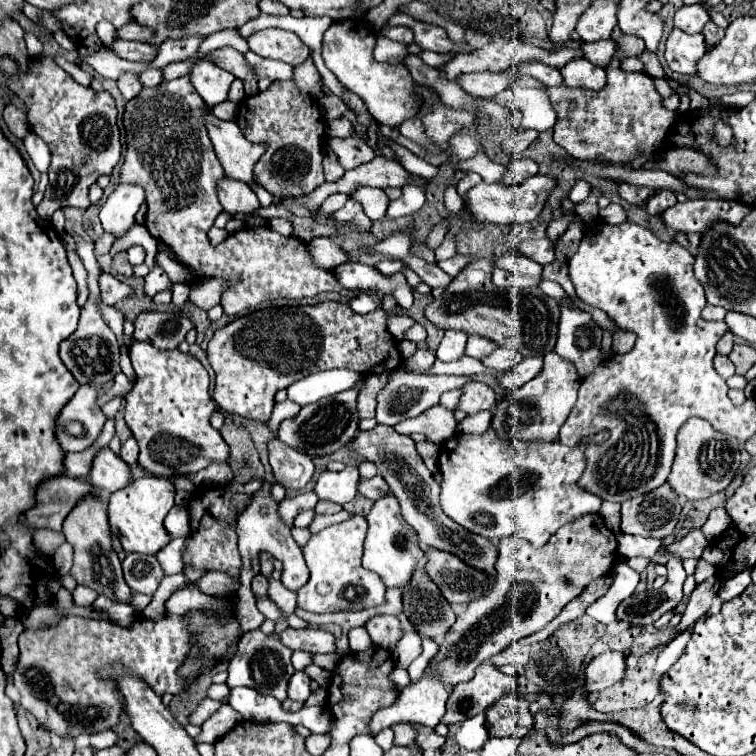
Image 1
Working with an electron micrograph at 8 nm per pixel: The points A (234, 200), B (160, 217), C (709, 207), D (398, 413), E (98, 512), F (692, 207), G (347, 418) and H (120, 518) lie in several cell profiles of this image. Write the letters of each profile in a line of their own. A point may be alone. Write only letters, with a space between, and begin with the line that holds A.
A
B
C F
D
E
G
H

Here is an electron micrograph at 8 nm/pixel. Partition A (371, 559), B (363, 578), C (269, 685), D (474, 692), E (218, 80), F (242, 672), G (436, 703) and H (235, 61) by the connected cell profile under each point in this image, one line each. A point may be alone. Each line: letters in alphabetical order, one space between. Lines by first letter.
A
B
C F
D
E
G
H

